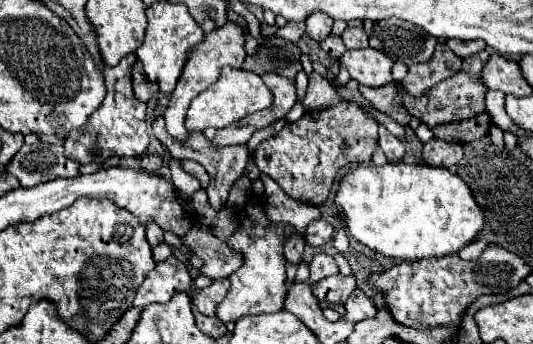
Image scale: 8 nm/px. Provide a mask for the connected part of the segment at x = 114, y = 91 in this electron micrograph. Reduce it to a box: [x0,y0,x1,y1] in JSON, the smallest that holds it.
[64,55,148,163]

